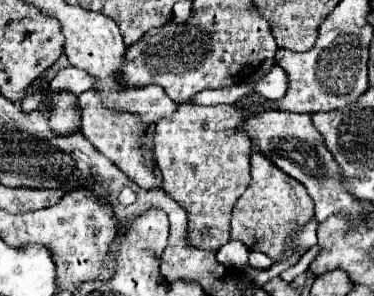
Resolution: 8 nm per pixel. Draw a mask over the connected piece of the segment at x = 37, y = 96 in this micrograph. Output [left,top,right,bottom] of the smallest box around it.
[22,91,44,111]

